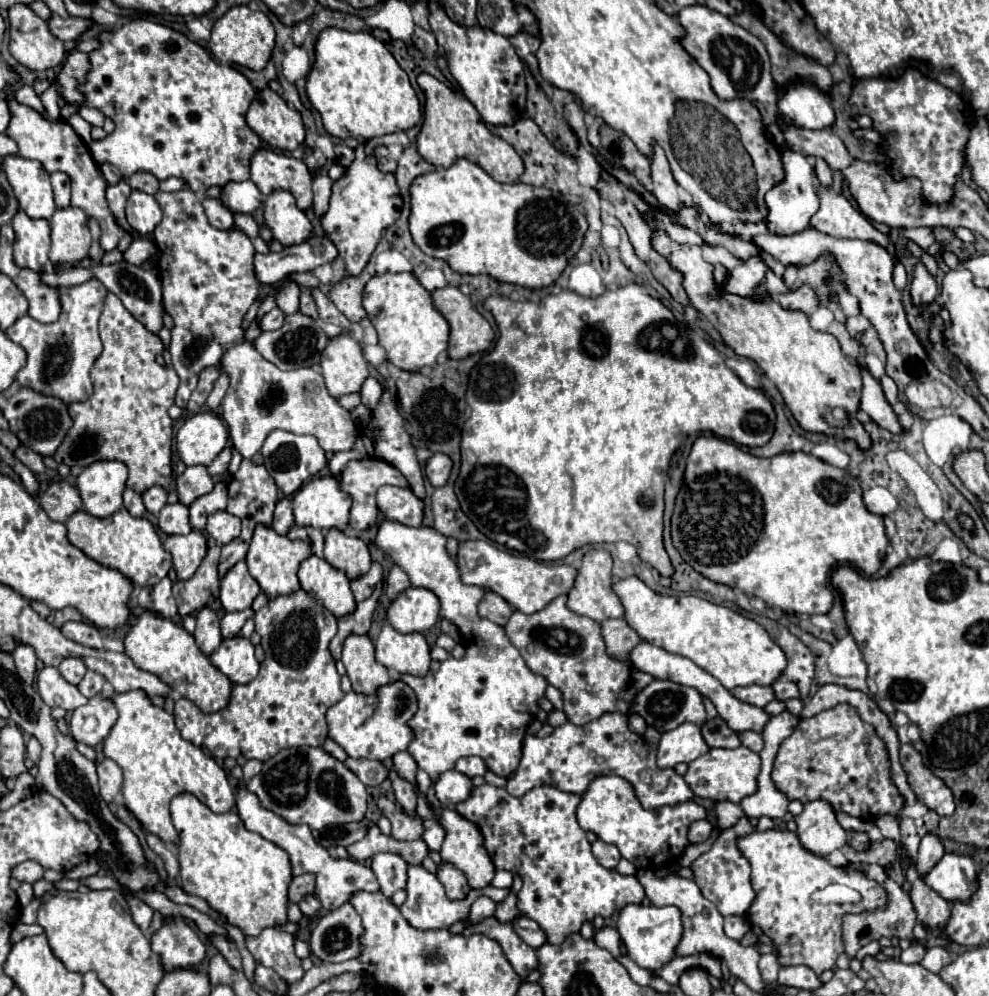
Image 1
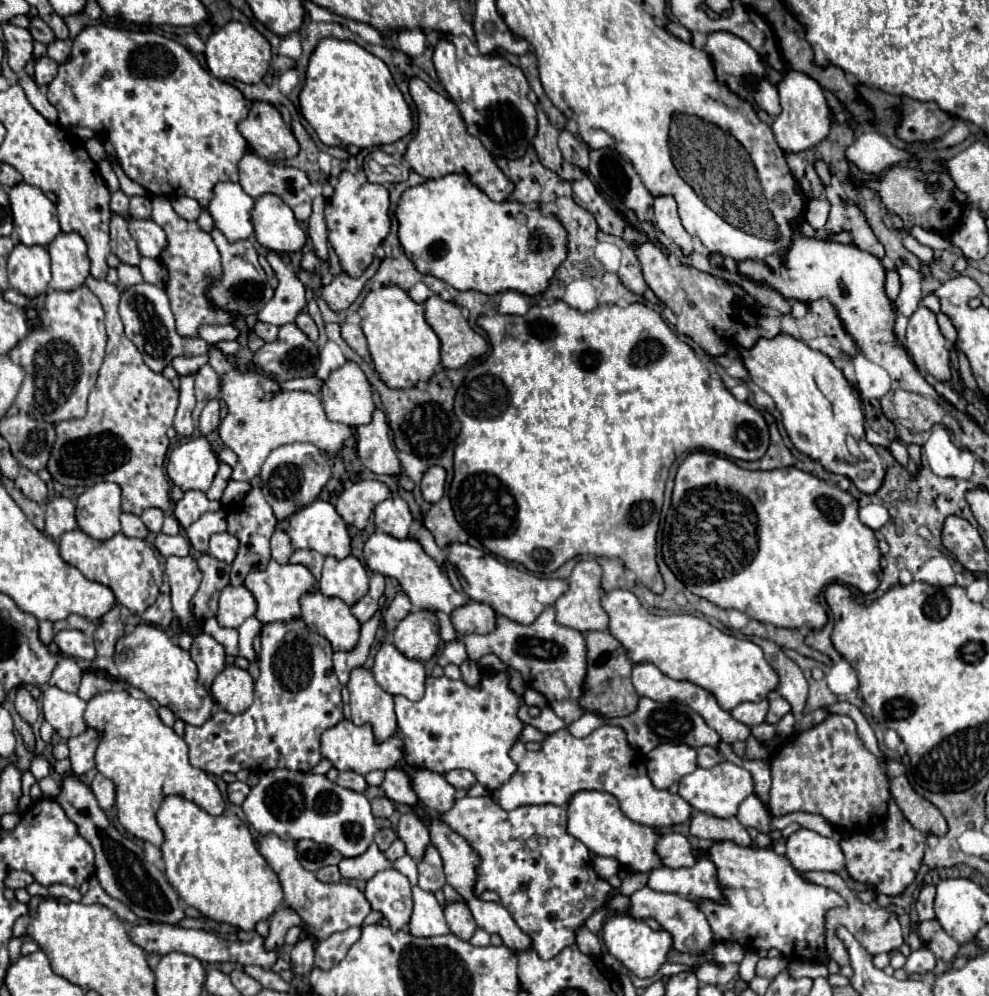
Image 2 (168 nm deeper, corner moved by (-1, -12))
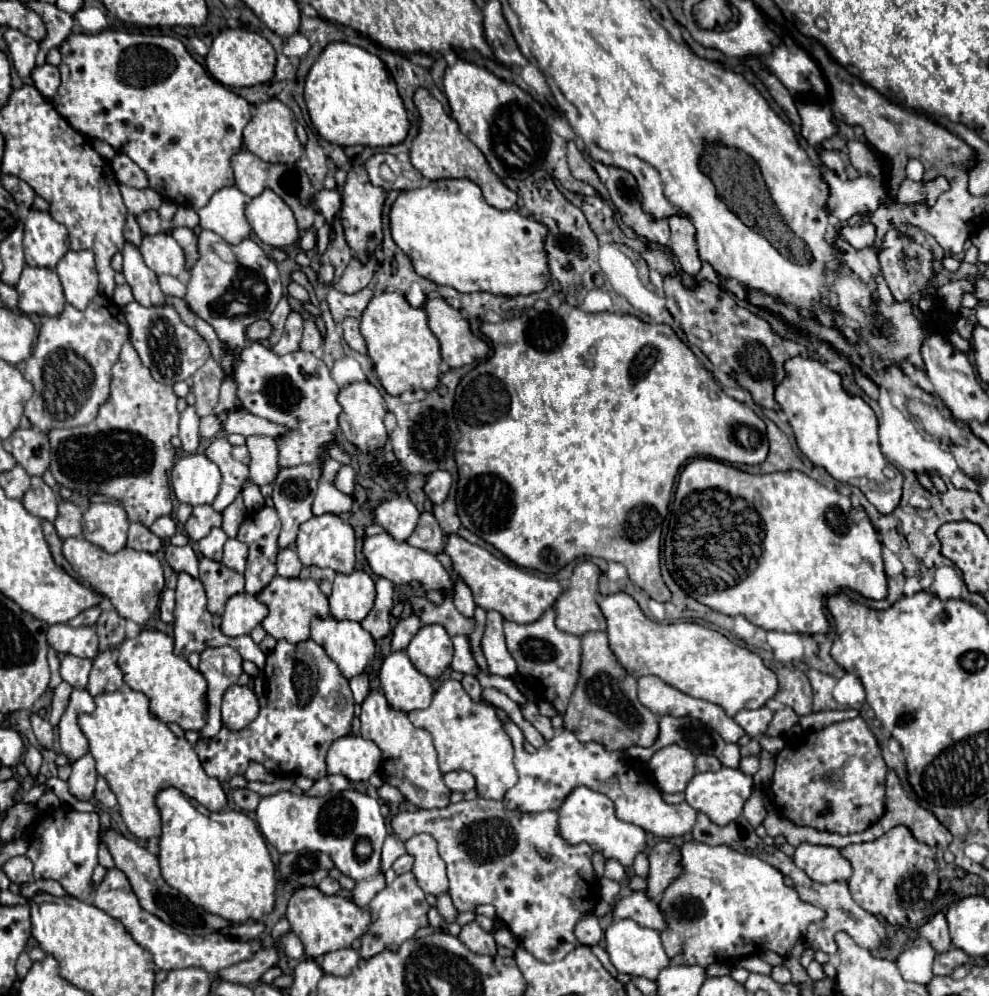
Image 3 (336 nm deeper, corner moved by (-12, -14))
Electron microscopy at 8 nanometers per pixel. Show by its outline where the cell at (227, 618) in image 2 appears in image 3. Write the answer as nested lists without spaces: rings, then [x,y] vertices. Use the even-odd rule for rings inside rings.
[[[250,594],[232,596],[226,602],[220,630],[226,636],[250,634],[266,618],[266,614],[268,614],[268,608],[262,602],[258,602],[254,596]]]

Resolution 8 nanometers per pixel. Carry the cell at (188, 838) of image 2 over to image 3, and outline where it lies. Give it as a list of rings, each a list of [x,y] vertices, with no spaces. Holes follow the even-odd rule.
[[[176,788],[156,794],[162,818],[158,860],[168,886],[182,892],[192,904],[230,922],[262,920],[274,910],[276,868],[266,840],[256,824],[242,812],[208,812]]]

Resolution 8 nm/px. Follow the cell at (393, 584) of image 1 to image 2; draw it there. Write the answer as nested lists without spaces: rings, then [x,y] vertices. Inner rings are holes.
[[[397,592],[395,598],[393,598],[393,602],[389,604],[387,612],[383,614],[383,620],[385,620],[387,630],[389,630],[389,632],[395,630],[395,626],[397,626],[409,612],[411,612],[411,602],[409,602],[407,594],[405,594],[405,592]]]

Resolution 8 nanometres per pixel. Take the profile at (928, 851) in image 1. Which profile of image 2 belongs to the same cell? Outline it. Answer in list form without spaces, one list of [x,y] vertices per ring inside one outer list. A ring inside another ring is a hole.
[[[925,884],[919,892],[919,898],[917,898],[917,912],[919,912],[919,920],[931,920],[935,918],[935,912],[933,912],[933,898],[935,898],[935,886],[933,884]]]

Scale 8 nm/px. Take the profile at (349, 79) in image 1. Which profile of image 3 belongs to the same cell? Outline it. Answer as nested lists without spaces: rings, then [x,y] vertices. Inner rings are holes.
[[[330,42],[306,76],[304,100],[318,134],[338,146],[386,148],[400,144],[410,128],[396,82],[384,62],[364,48]]]

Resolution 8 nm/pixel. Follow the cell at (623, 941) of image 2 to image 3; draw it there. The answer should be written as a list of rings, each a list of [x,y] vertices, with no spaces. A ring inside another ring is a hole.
[[[614,920],[604,932],[604,942],[606,942],[606,952],[610,956],[610,962],[620,974],[644,976],[648,980],[656,980],[658,972],[670,964],[670,958],[662,948],[660,934],[656,930],[638,926],[634,920]]]

